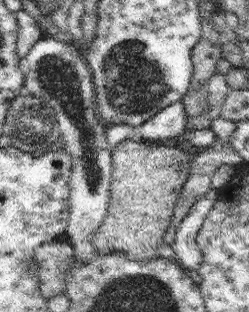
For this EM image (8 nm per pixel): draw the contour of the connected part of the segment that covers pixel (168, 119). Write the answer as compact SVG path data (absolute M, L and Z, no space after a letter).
M181 101L168 105L153 118L143 122L136 129L136 138L142 141L150 141L167 144L170 140L181 139L186 131L187 118L184 105Z

